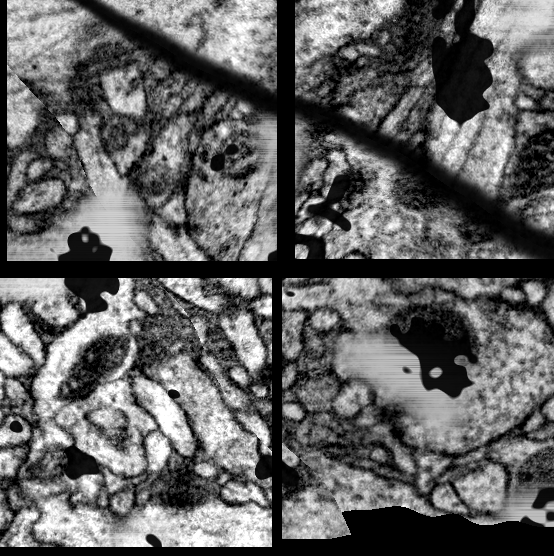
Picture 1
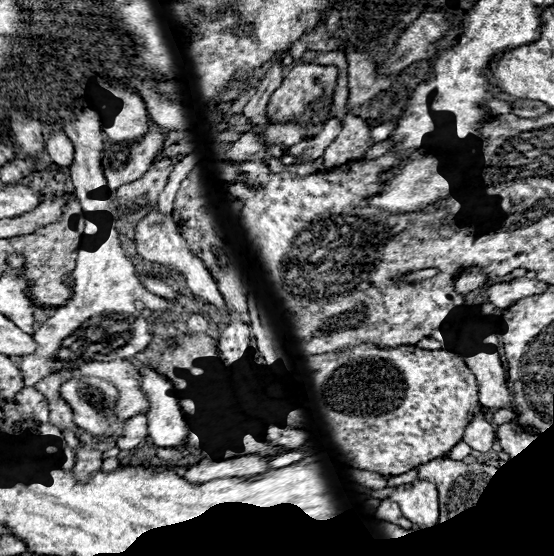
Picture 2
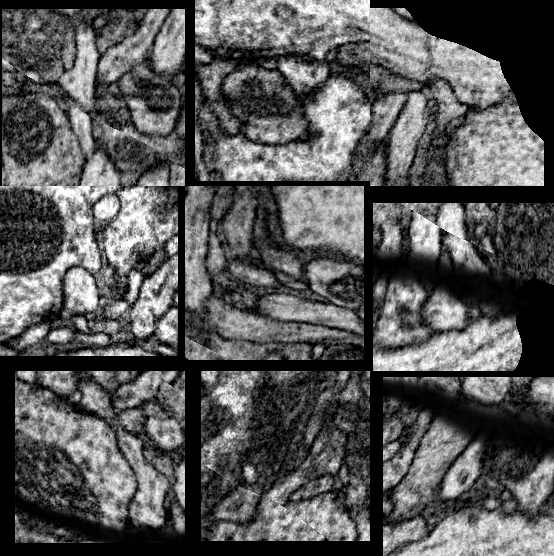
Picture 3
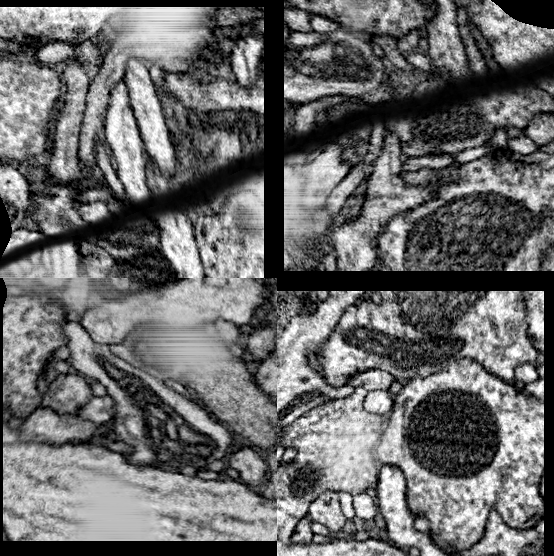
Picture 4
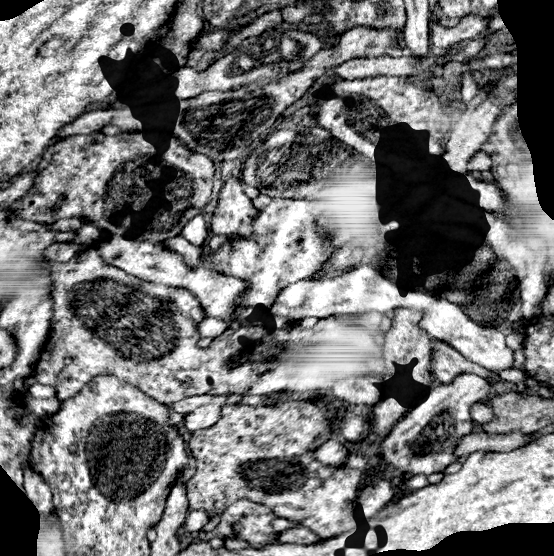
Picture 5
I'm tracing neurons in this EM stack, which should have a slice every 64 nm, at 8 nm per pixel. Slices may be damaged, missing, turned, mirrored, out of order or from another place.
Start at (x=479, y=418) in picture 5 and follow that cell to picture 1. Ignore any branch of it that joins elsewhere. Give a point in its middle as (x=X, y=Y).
(x=55, y=466)

